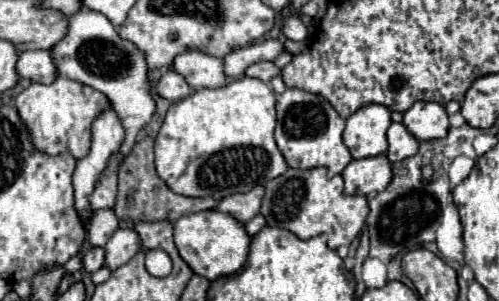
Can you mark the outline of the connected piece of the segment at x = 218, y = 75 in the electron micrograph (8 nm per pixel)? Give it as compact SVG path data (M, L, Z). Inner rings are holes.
M188 50L186 54L178 54L172 66L178 74L182 74L190 82L194 90L196 88L222 88L226 84L222 58L216 58L216 56L210 56L198 50Z

